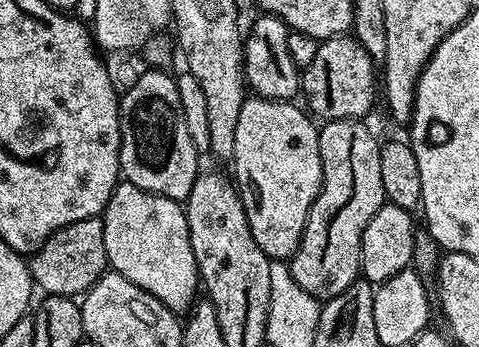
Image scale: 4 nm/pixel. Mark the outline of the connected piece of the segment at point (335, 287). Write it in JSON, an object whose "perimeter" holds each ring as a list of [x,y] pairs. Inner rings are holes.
{"perimeter":[[[334,119],[319,128],[324,186],[312,202],[300,249],[290,260],[294,281],[315,299],[338,297],[360,275],[362,233],[386,202],[378,166],[381,144],[355,119]]]}

